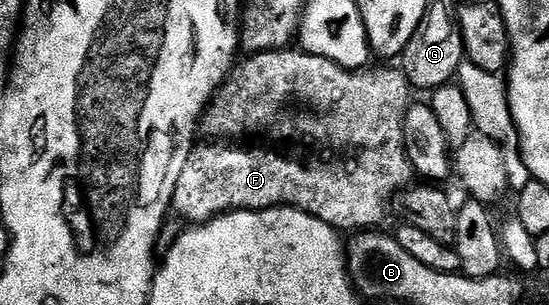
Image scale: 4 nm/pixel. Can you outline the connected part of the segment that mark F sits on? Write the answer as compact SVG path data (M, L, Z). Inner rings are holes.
M284 48L281 50L266 50L263 54L252 54L250 56L244 57L238 64L232 66L230 74L228 74L225 81L219 85L219 89L215 91L214 96L211 97L210 102L207 104L206 110L203 112L202 119L199 123L199 128L197 131L197 138L195 145L191 148L191 154L185 160L185 166L181 168L181 174L177 176L177 182L175 184L175 194L171 197L171 207L173 214L179 218L184 218L187 224L202 224L204 222L210 222L213 218L219 218L223 214L230 214L232 210L271 210L274 206L294 206L296 210L303 210L309 216L314 218L320 218L325 224L329 224L334 230L340 232L346 232L346 230L351 230L350 232L362 232L365 230L370 230L372 228L378 227L379 221L386 216L387 210L389 214L389 207L392 205L393 199L400 190L406 190L408 186L412 185L413 182L413 171L411 168L411 161L407 155L407 149L405 148L405 140L403 139L403 117L407 115L407 107L412 105L413 98L413 87L411 81L404 76L402 69L395 68L395 70L390 70L390 65L379 64L376 70L371 70L372 68L364 68L361 70L346 70L341 68L341 64L337 64L333 60L329 60L325 56L317 56L316 54L308 54L306 50L302 48ZM296 98L297 101L301 102L303 105L308 106L311 110L299 110L294 114L286 105Z

